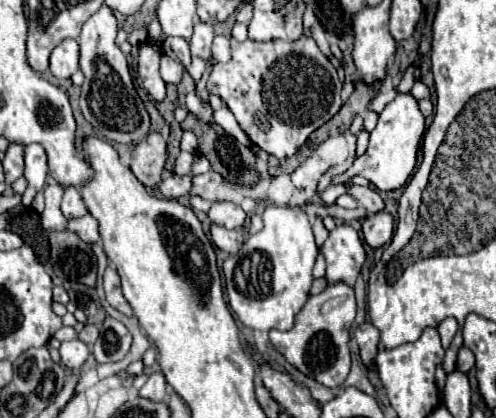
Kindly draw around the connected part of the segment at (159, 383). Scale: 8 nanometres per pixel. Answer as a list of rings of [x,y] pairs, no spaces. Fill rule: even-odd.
[[[155,370],[151,372],[147,384],[139,390],[141,398],[149,398],[151,402],[165,402],[167,400],[167,388],[165,388],[165,376]]]

